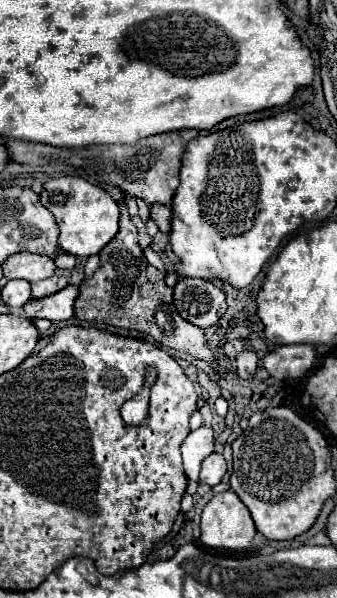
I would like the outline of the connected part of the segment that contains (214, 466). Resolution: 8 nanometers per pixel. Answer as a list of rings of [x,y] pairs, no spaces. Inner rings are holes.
[[[209,454],[203,462],[201,462],[201,482],[215,486],[221,482],[221,478],[225,476],[227,468],[225,468],[225,458],[221,454]]]

